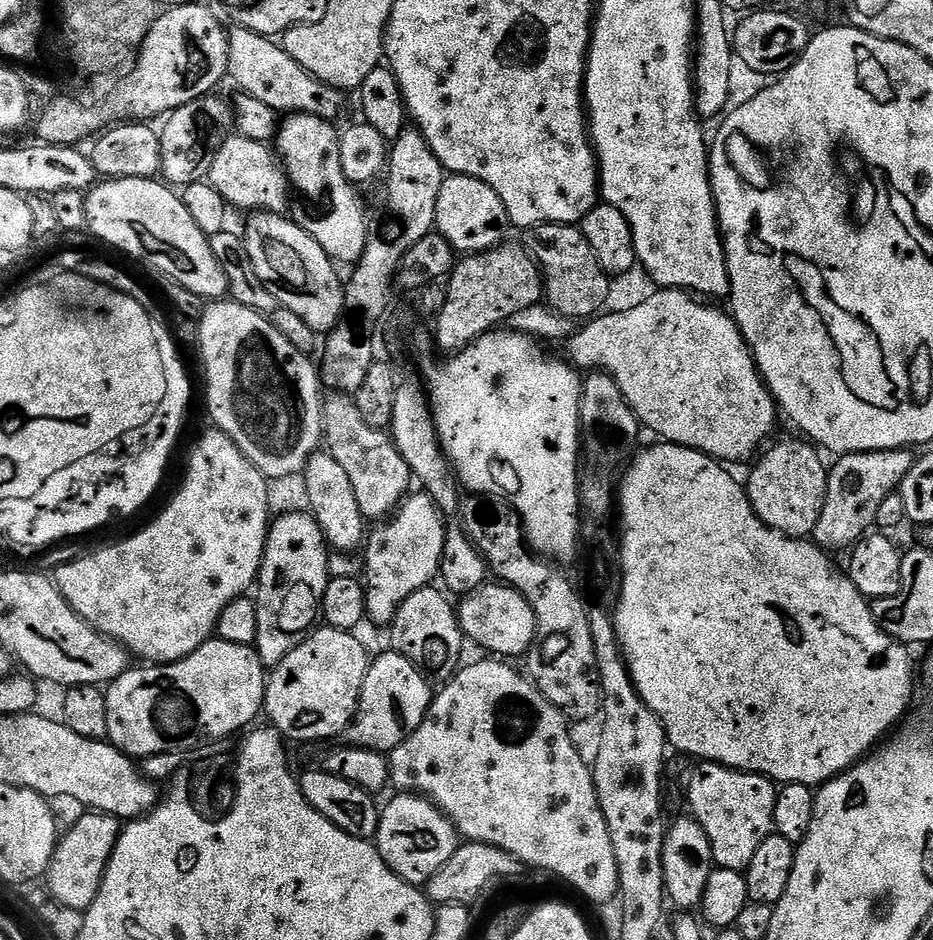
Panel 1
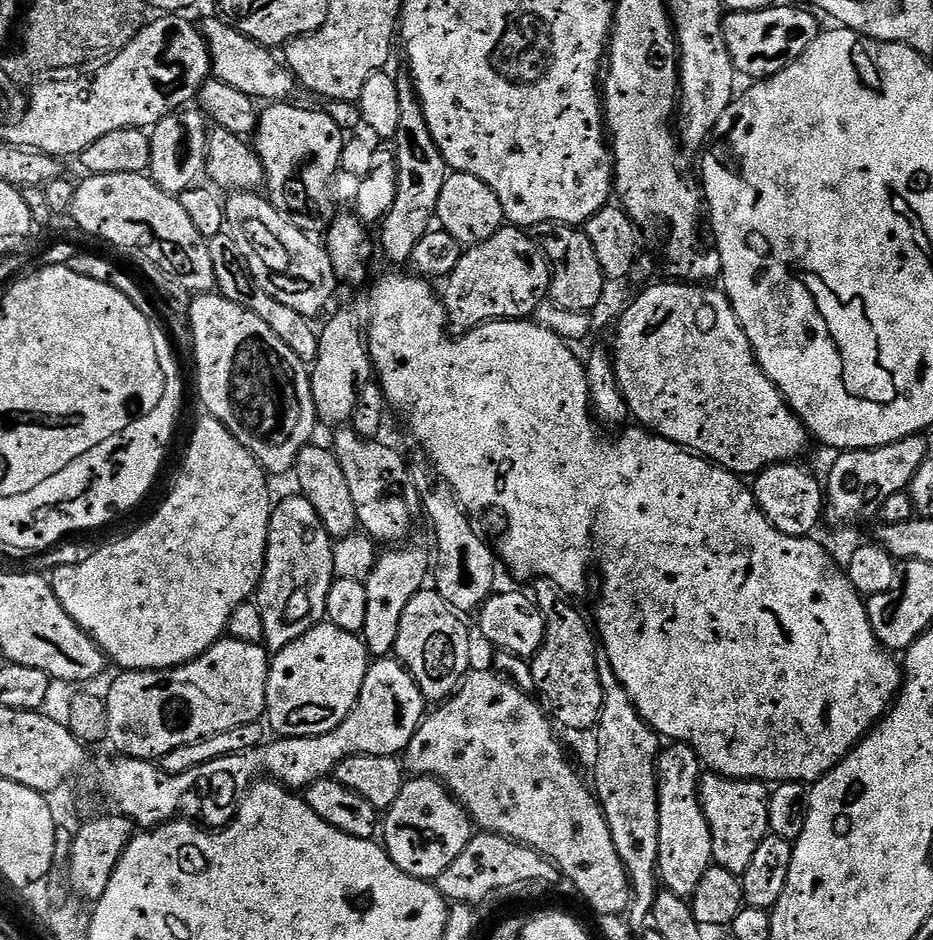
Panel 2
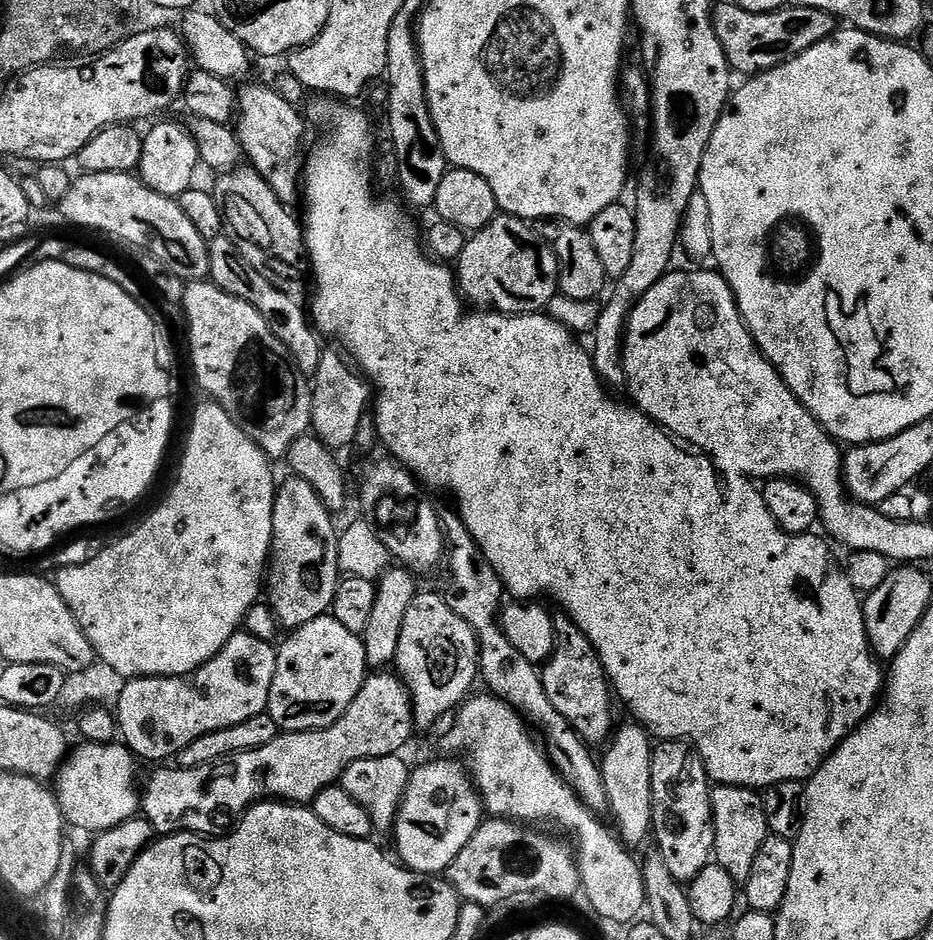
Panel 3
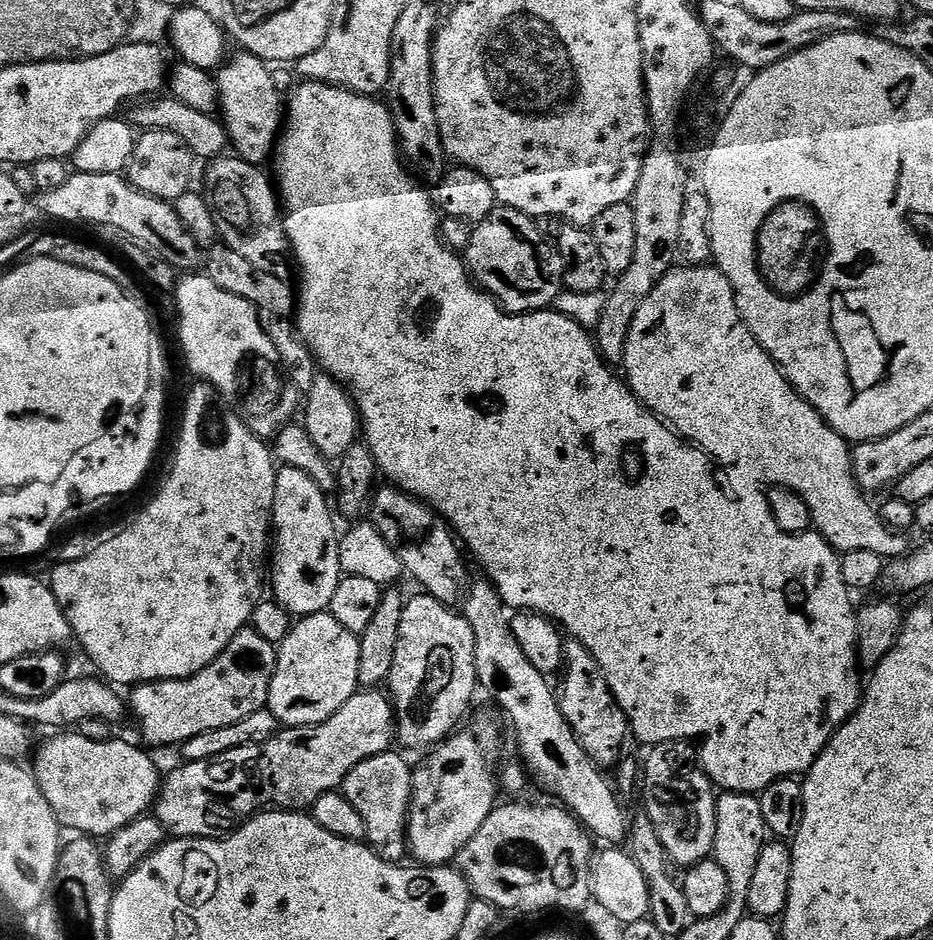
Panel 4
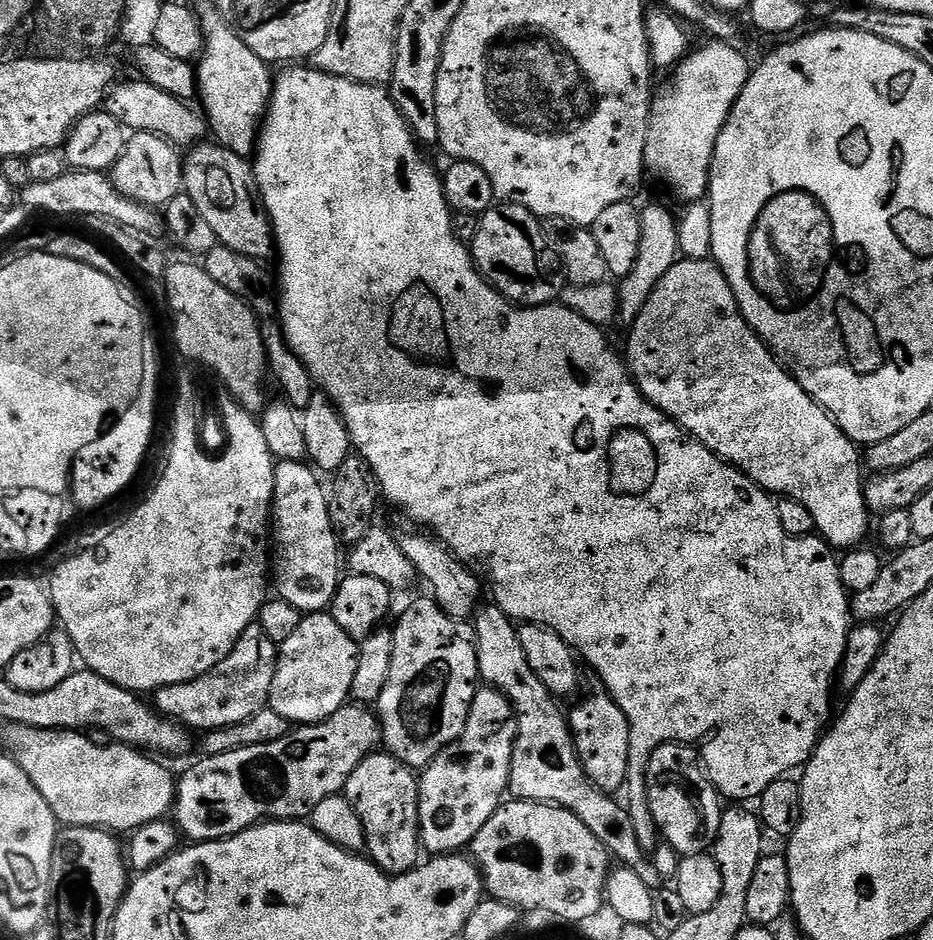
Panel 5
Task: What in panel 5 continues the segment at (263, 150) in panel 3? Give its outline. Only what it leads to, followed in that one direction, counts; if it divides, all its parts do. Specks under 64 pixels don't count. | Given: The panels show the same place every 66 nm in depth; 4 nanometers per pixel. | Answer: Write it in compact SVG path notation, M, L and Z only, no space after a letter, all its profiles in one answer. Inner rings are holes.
M209 6L199 13L199 18L204 35L204 50L195 65L199 107L210 125L215 143L239 156L251 157L262 131L264 113L272 99L273 73L268 73L270 68L265 60L258 58L258 54L238 38L236 31L228 27L219 8Z

